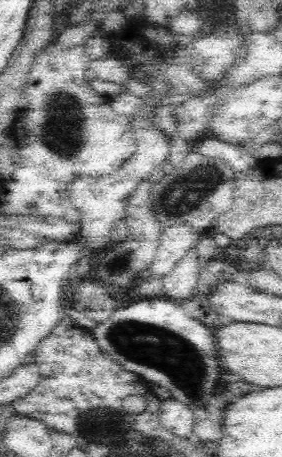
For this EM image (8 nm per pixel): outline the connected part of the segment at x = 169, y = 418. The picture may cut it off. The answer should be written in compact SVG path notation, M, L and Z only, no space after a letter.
M175 400L162 401L160 424L178 438L186 438L194 433L193 412L187 404Z

